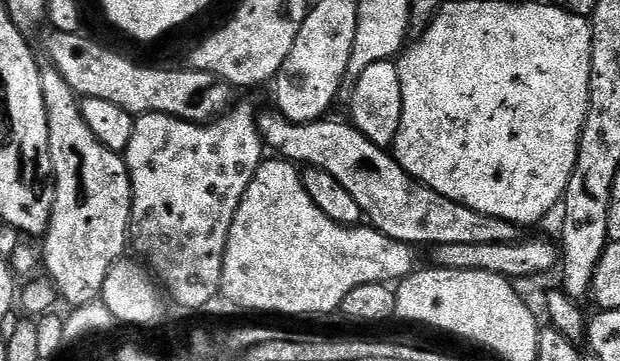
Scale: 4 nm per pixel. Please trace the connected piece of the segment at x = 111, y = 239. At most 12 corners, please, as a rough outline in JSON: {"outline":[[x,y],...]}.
{"outline":[[42,67],[55,182],[43,268],[58,297],[100,297],[126,255],[133,187]]}

